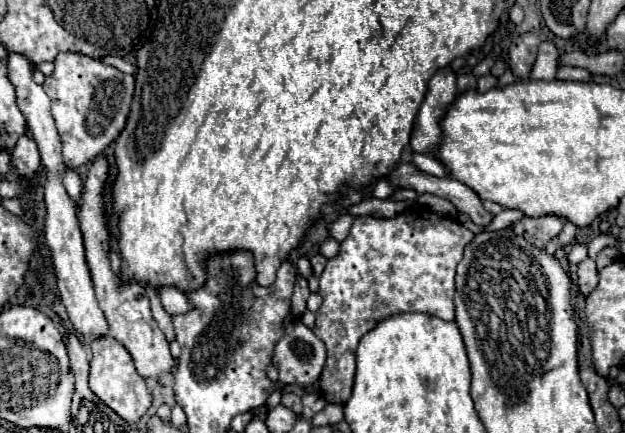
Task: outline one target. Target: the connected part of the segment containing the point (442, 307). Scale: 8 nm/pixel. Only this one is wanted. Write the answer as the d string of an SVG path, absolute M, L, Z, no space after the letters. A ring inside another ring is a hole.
M419 207L413 211L405 211L395 217L357 217L351 225L347 239L341 243L341 249L335 257L331 257L325 265L325 271L319 279L319 295L323 297L321 307L315 313L315 335L327 345L327 363L319 381L319 389L327 403L343 405L353 391L355 379L355 349L359 339L371 331L379 321L387 315L419 311L441 317L445 321L455 319L455 267L463 257L465 245L473 239L473 233L463 227L457 219L443 217L431 209Z

